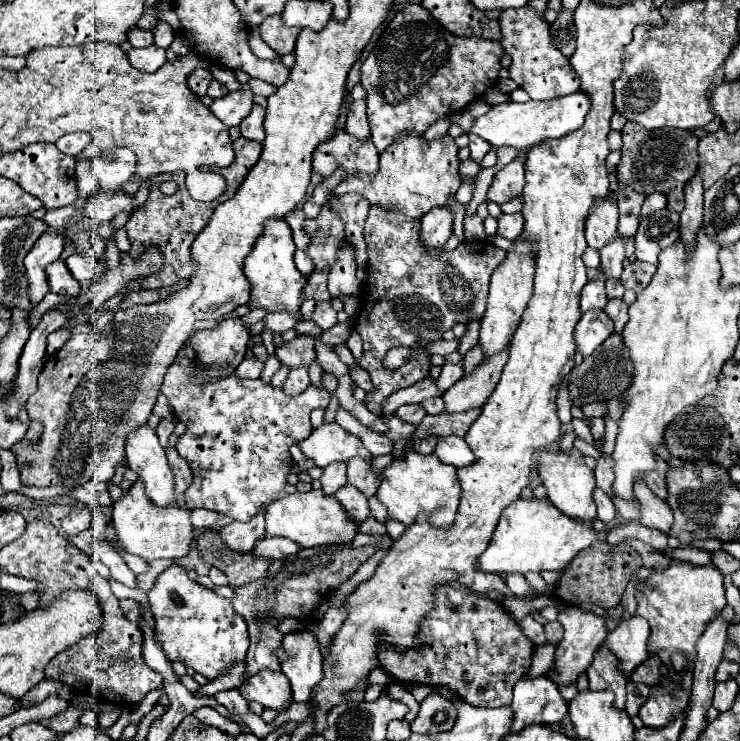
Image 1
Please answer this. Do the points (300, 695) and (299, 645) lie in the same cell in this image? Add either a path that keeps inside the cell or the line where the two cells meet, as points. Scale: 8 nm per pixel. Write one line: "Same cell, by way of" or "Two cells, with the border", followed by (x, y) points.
Same cell, by way of (302, 669)

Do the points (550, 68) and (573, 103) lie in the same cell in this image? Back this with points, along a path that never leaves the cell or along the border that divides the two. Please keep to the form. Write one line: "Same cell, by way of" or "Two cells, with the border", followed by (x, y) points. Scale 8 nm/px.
Two cells, with the border (531, 99), (543, 101), (553, 100), (554, 98), (567, 96), (568, 94), (575, 93), (580, 90)

